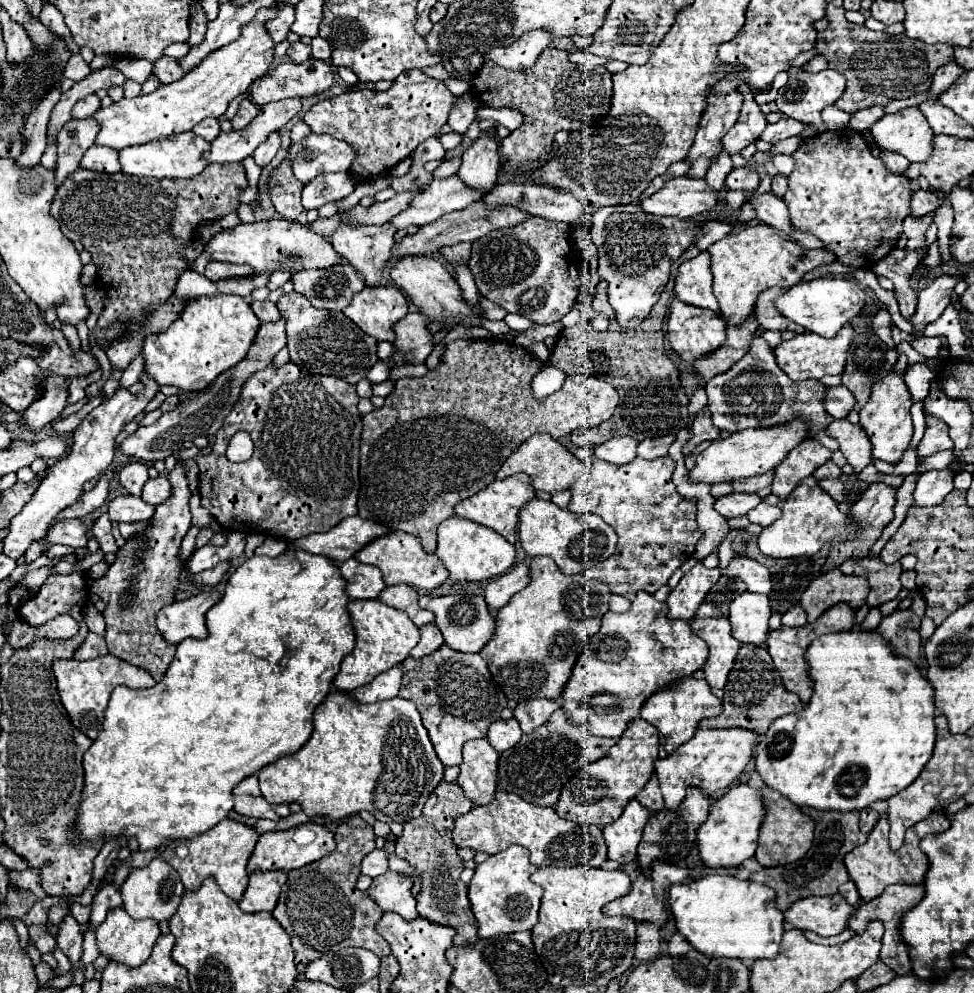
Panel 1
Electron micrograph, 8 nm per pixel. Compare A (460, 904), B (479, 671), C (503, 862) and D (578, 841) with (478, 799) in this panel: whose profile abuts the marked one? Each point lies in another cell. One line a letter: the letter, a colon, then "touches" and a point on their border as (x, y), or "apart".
A: touches (465, 793)
B: touches (464, 744)
C: apart
D: touches (490, 802)

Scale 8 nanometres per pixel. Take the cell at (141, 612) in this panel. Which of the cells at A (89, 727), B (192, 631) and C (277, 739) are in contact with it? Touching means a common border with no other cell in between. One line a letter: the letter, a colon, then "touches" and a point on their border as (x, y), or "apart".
A: touches (135, 666)
B: touches (158, 629)
C: touches (168, 666)

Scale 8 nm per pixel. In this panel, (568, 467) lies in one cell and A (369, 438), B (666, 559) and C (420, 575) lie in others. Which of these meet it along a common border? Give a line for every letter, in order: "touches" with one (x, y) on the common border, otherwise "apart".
A: touches (525, 441)
B: touches (583, 475)
C: apart

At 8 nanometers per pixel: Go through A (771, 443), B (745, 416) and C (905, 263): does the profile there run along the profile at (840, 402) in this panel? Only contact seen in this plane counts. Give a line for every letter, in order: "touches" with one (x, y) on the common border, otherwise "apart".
A: apart
B: touches (824, 406)
C: apart

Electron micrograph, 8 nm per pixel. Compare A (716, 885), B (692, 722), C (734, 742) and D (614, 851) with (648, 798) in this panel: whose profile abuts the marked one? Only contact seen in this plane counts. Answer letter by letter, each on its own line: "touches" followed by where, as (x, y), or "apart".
A: apart
B: apart
C: touches (660, 790)
D: touches (643, 806)

